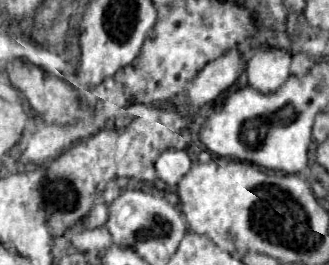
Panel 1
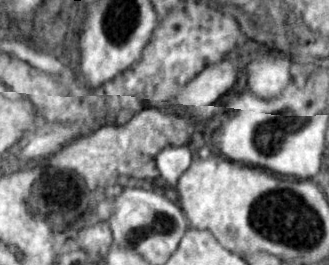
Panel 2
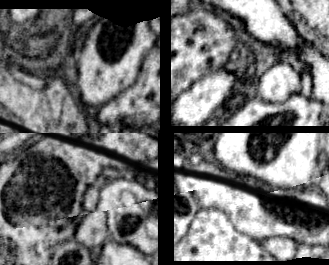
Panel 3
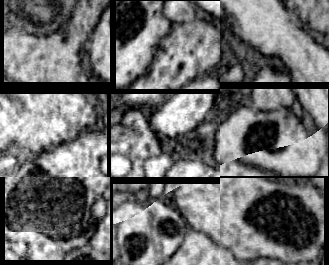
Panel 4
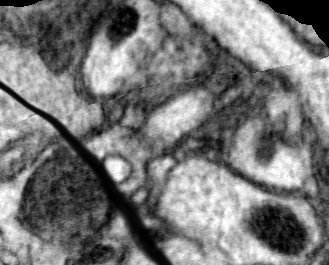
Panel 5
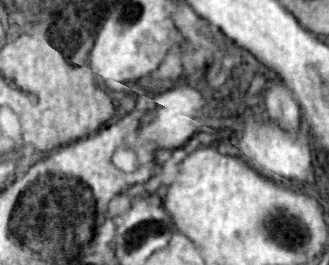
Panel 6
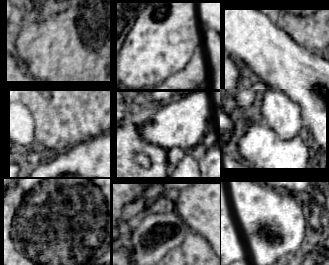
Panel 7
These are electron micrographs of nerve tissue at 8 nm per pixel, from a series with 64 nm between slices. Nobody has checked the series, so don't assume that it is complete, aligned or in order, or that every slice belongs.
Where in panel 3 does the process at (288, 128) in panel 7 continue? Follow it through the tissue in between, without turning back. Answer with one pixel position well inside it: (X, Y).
(280, 82)

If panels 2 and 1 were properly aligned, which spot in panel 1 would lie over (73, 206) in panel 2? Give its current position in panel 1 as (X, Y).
(72, 209)

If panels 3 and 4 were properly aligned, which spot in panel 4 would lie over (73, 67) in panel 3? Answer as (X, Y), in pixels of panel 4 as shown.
(83, 43)

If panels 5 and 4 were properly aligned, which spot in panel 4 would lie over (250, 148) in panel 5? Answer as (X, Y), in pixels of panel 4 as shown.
(244, 142)

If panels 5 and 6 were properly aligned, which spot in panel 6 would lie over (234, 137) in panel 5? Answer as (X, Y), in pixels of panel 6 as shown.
(235, 125)

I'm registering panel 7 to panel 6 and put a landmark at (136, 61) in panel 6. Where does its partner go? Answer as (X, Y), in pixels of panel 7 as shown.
(162, 62)

